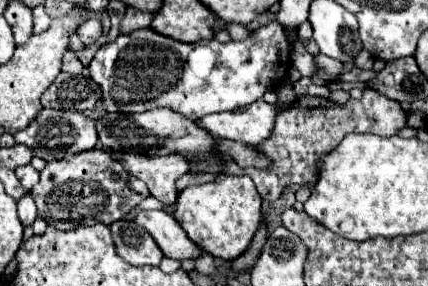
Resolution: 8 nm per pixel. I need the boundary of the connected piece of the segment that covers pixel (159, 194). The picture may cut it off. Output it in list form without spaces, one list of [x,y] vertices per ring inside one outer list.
[[[116,153],[110,155],[124,165],[124,169],[134,175],[136,179],[148,185],[148,191],[158,201],[174,203],[178,197],[176,181],[190,169],[190,163],[178,155],[166,157],[146,157],[146,155],[132,155],[132,153]]]

